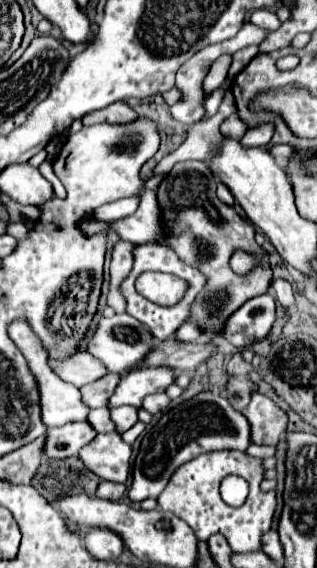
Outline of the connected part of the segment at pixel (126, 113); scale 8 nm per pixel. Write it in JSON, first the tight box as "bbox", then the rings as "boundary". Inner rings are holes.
{"bbox":[82,101,138,125],"boundary":[[[118,101],[118,103],[112,103],[110,107],[104,107],[104,109],[98,109],[98,111],[88,113],[86,117],[82,117],[82,123],[84,123],[84,125],[102,123],[102,121],[122,123],[122,121],[132,121],[132,119],[136,119],[136,117],[138,117],[138,115],[134,113],[134,109],[132,109],[128,103]]]}

